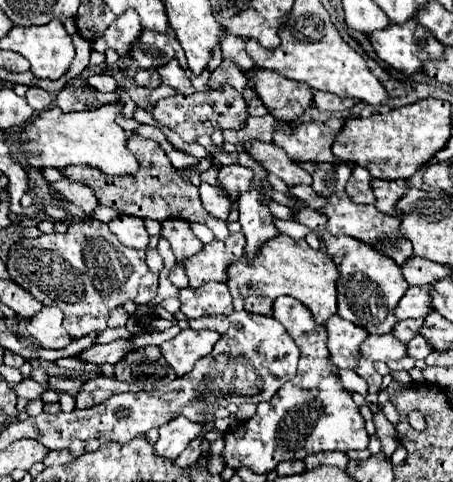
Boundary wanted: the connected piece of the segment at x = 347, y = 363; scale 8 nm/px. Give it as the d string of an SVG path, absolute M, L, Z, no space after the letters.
M334 315L326 323L326 331L332 363L338 365L340 369L356 369L362 357L360 345L368 337L366 329L360 329L358 325L342 321L342 317Z

